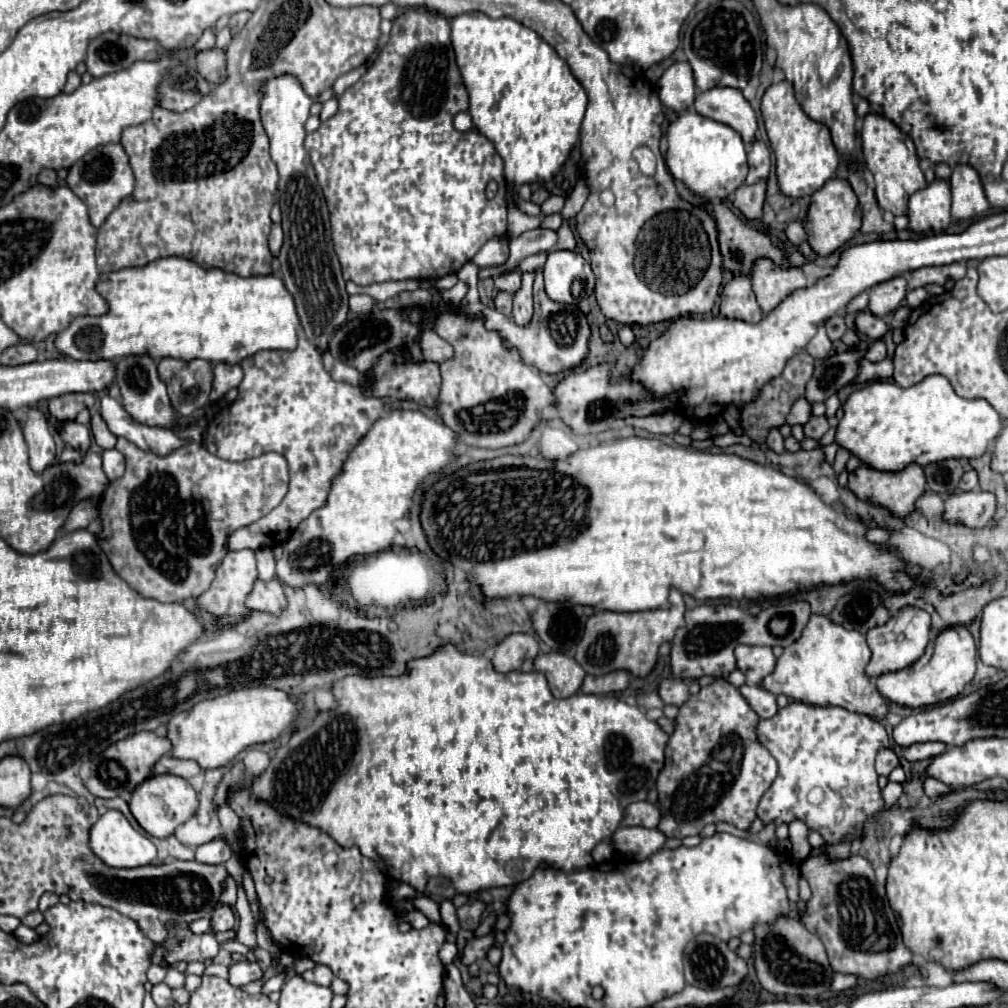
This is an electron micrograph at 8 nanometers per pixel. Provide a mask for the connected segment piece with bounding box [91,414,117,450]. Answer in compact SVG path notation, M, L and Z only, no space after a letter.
M95 414L93 418L91 418L91 432L93 432L93 436L95 436L95 442L103 448L103 450L107 450L107 448L115 448L115 434L111 434L111 430L107 428L107 424L105 424L105 420L101 418L101 414Z

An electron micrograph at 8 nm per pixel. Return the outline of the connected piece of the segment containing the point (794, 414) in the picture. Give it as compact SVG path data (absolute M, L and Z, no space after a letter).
M801 398L801 400L797 400L797 404L793 404L793 408L787 416L787 424L791 424L791 426L805 424L809 418L811 418L811 404L805 398Z

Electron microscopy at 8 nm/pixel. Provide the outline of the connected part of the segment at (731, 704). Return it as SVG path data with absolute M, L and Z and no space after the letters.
M725 678L703 686L699 694L689 696L689 700L679 708L675 718L675 732L669 738L671 766L667 776L657 778L657 806L661 810L661 824L657 826L667 838L685 838L699 834L705 824L729 822L739 830L749 830L755 820L755 808L767 788L777 776L777 762L763 748L755 736L755 726L759 716L749 708L741 692L729 684Z

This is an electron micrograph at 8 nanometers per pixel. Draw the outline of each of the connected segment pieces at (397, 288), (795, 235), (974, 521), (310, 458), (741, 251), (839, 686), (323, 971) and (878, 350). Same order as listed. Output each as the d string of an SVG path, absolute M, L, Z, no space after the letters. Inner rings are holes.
M417 280L386 281L365 287L360 287L351 281L346 282L346 290L349 295L367 294L378 301L384 301L403 291L412 292L418 288L419 282Z
M791 222L791 224L787 226L785 234L787 234L787 240L791 242L791 246L795 246L795 248L797 248L801 242L807 240L807 234L805 234L801 222Z
M959 492L951 494L945 502L945 520L963 522L969 528L983 528L995 514L993 492Z
M299 338L293 352L261 350L241 362L245 372L237 400L209 418L203 446L223 460L247 460L265 452L285 456L289 464L289 490L281 504L257 522L229 536L229 550L275 548L289 540L295 528L317 508L327 504L331 482L341 474L355 444L367 434L383 412L381 398L369 398L361 386L335 382L323 368L321 350Z
M709 204L707 208L713 212L713 218L717 220L719 244L721 244L721 254L723 254L723 266L725 266L727 270L731 270L731 272L741 272L741 274L743 274L743 272L749 274L753 262L755 262L757 258L761 258L761 256L771 258L773 262L781 264L783 268L787 268L787 266L801 266L801 264L805 262L805 258L803 258L797 250L785 258L785 254L771 244L769 236L765 236L765 234L759 232L759 230L749 228L749 224L745 224L745 222L743 222L737 214L733 214L725 204Z
M811 616L803 636L785 648L777 660L775 672L767 676L761 686L771 694L785 694L797 702L813 706L839 706L849 712L865 714L869 718L885 720L889 714L889 700L877 690L869 688L871 678L865 674L865 666L871 660L871 650L861 632L849 632L839 624L833 624L829 616Z
M319 964L319 966L315 966L313 970L305 970L305 972L301 974L301 978L303 978L305 982L313 982L313 984L319 984L319 986L329 986L331 980L333 980L333 972L331 972L327 966Z
M875 340L875 342L869 346L869 350L865 352L865 358L867 358L869 362L879 362L879 360L883 360L883 358L885 358L885 344L883 344L883 340Z

